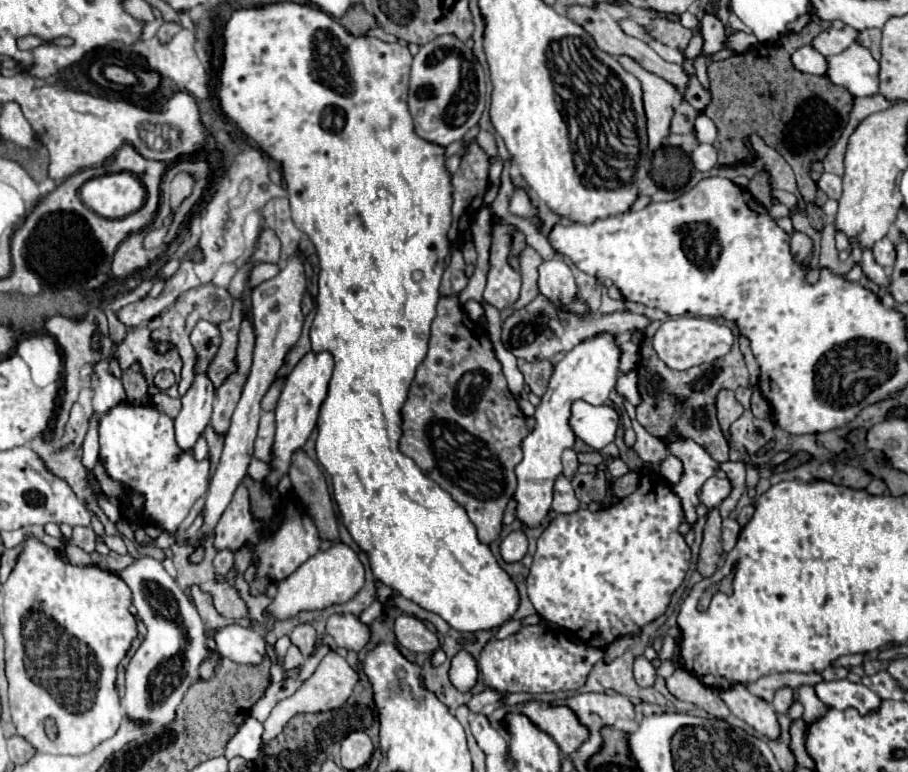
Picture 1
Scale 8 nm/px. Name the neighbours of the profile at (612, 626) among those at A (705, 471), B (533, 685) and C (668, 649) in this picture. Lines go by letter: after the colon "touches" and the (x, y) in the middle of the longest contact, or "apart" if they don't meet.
A: touches (680, 502)
B: touches (594, 645)
C: apart

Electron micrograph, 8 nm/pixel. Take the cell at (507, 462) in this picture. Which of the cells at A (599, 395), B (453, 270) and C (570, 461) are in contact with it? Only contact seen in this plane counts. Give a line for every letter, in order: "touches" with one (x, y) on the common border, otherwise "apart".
A: touches (518, 462)
B: touches (448, 295)
C: apart

